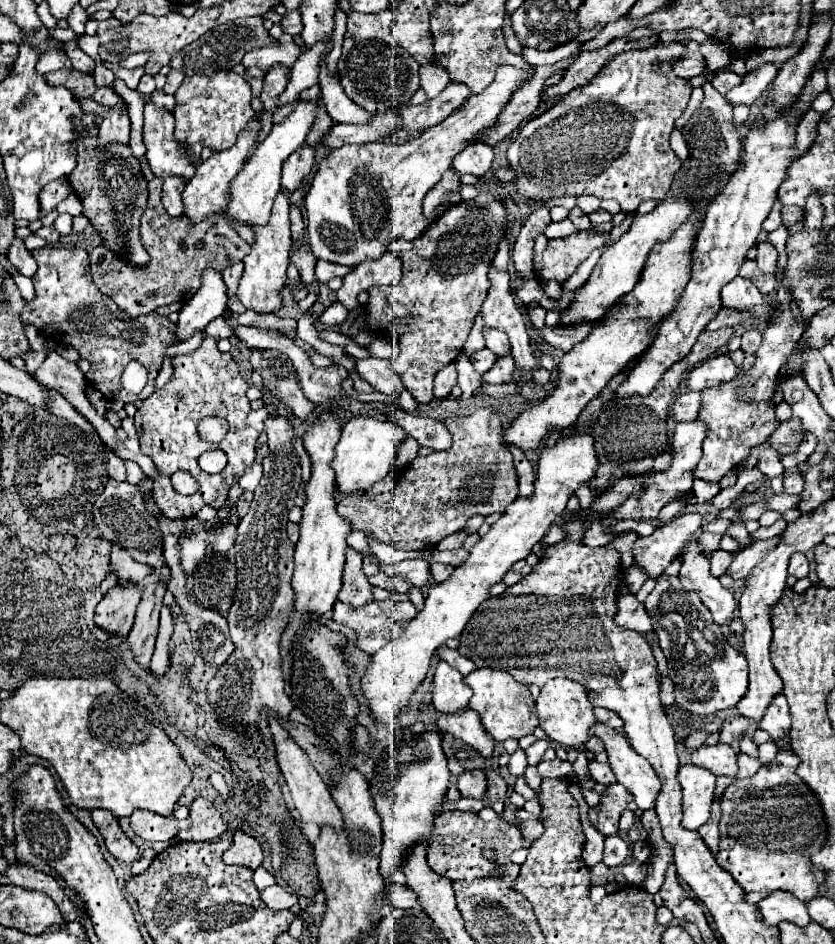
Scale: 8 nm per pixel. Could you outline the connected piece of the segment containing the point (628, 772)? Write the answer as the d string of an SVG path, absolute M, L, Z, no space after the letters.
M596 723L592 733L602 739L608 753L608 763L618 783L622 783L634 795L634 801L640 809L654 809L654 801L662 785L654 769L638 753L634 753L632 745L620 731Z

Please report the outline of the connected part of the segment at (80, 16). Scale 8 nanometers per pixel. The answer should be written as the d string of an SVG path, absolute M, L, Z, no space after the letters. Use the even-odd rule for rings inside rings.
M76 5L74 11L72 11L70 17L68 17L68 23L70 23L70 27L76 31L76 35L84 35L87 21L88 13L86 13L85 9L82 9L80 5Z

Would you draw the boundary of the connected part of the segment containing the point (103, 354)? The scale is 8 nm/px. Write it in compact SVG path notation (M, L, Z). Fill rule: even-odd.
M42 247L42 249L34 249L32 251L38 271L32 277L34 283L34 301L26 303L22 309L22 323L24 325L34 325L36 329L40 329L44 335L50 337L50 333L54 335L56 341L60 341L62 345L72 345L80 351L82 359L88 359L92 363L90 367L90 383L94 383L94 387L108 399L116 399L116 401L124 401L124 403L134 403L136 399L145 400L150 397L155 390L155 379L160 371L162 359L164 359L164 351L166 347L172 343L174 339L174 329L176 325L168 319L162 317L158 313L148 313L148 315L140 315L140 317L130 317L124 315L122 309L118 309L118 305L114 305L114 301L106 295L102 295L98 291L98 287L94 285L92 277L90 277L90 263L88 263L88 253L84 249L66 249L66 247ZM130 361L140 361L146 371L148 371L148 383L138 395L130 395L122 389L120 383L120 375L124 371L124 367Z

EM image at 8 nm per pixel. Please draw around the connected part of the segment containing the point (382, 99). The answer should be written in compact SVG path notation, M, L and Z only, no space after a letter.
M392 9L380 13L362 15L350 13L346 21L346 33L342 43L342 55L338 61L338 75L344 93L370 113L382 113L392 107L402 107L418 91L418 63L394 43L390 29L394 25Z

